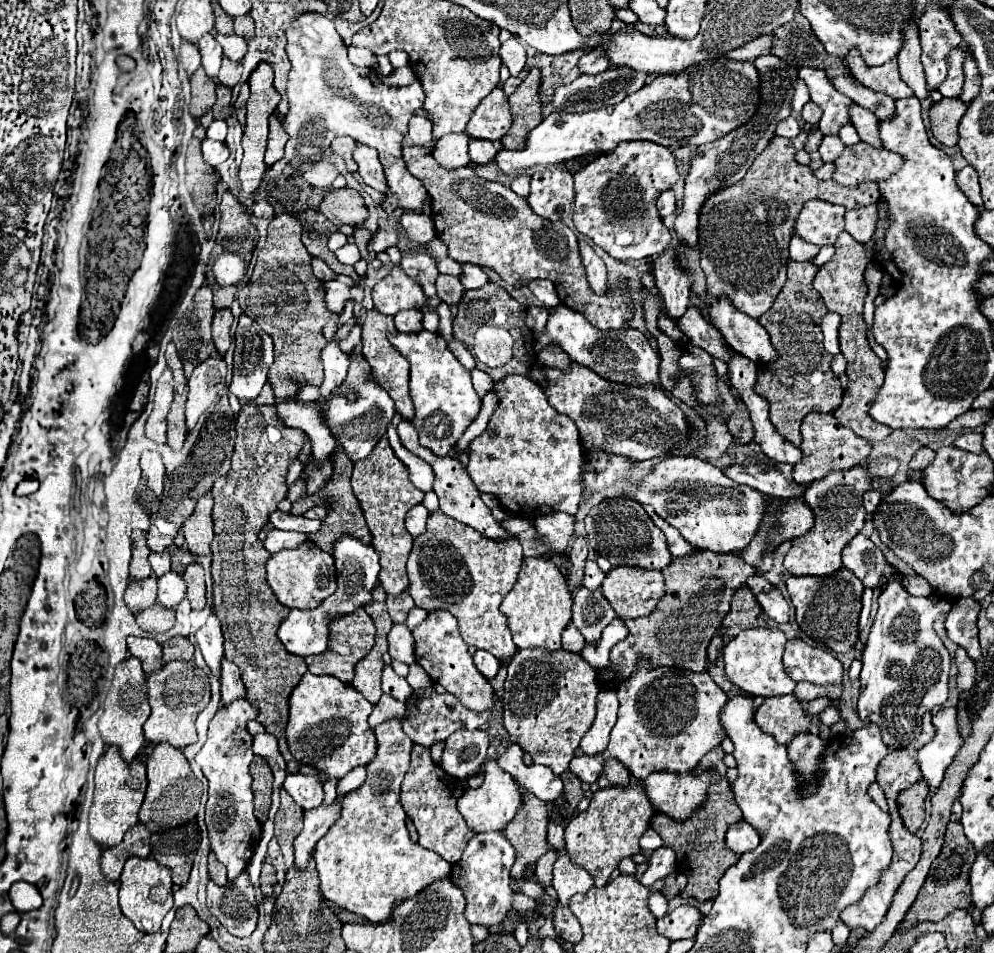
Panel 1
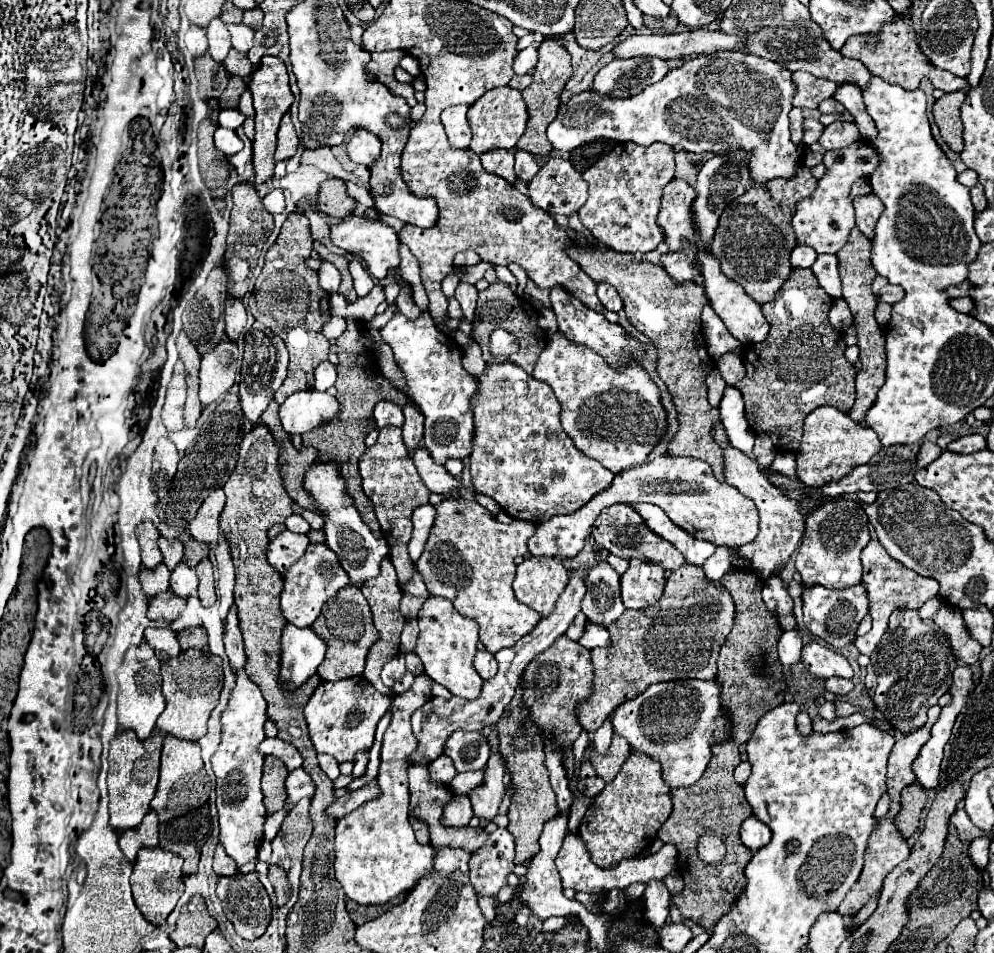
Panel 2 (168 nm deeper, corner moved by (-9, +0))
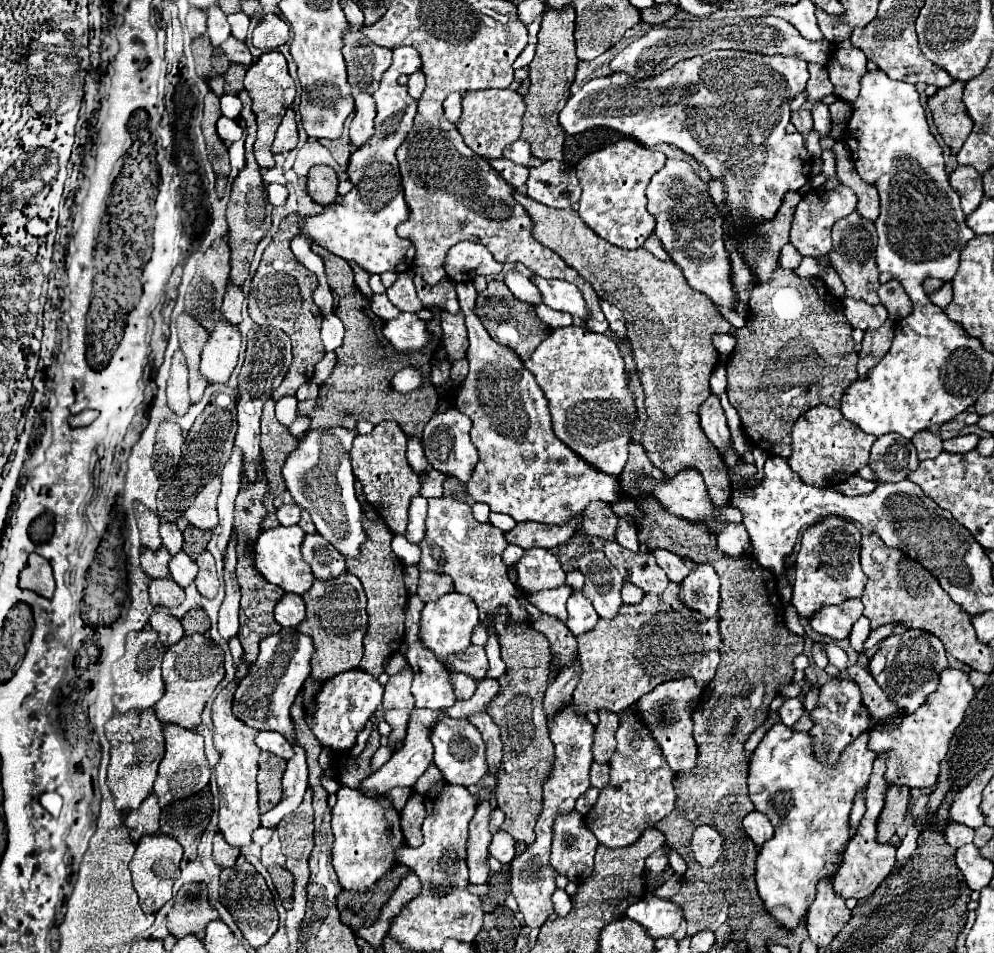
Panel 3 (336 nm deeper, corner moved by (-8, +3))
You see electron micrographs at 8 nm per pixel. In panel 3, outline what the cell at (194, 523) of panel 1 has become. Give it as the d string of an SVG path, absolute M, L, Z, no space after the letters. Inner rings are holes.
M220 476L212 478L196 496L196 500L186 510L186 518L192 526L202 530L212 530L218 524L216 498L220 494Z

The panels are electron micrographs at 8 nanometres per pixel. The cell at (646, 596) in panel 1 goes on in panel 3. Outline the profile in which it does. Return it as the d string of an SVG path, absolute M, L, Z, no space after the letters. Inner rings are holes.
M630 582L624 584L624 588L622 588L622 600L624 600L624 604L638 604L642 600L642 596L644 596L644 592L638 586L634 586Z

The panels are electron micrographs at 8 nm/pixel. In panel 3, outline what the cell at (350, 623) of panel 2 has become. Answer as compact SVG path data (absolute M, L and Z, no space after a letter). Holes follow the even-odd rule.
M344 572L338 578L314 580L312 588L302 596L306 602L306 618L298 624L298 632L314 640L314 658L312 658L312 678L326 682L332 676L358 668L362 660L362 638L368 626L366 614L366 594L360 580Z

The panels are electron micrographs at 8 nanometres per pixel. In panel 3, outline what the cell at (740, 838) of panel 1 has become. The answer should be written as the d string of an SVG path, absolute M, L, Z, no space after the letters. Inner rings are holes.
M758 810L750 812L750 814L744 818L744 830L748 832L748 836L750 836L758 846L762 846L762 844L774 834L774 828L772 828L770 820L768 820L762 812L758 812Z

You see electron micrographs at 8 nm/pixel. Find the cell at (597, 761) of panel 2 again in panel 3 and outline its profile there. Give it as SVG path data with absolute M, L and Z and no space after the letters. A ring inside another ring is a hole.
M598 710L600 722L594 726L594 744L592 754L594 762L608 764L610 756L616 750L616 728L618 728L618 716L608 710Z

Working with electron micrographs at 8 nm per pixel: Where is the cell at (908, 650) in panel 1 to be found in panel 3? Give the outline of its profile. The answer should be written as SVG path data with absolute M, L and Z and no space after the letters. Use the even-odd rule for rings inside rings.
M906 630L880 642L880 650L870 660L870 672L878 686L894 700L900 712L914 712L938 686L938 674L948 666L946 650L936 636L922 630Z

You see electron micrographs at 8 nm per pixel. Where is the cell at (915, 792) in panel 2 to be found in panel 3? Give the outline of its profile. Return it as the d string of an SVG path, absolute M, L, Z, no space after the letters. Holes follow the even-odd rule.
M890 786L884 794L884 808L878 816L878 842L886 844L890 838L896 834L896 828L904 822L906 810L908 810L908 800L910 800L910 788L906 786Z

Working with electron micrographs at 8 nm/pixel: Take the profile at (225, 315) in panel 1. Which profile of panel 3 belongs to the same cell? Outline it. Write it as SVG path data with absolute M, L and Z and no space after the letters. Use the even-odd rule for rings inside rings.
M228 282L226 286L226 296L224 296L224 304L222 304L222 314L224 318L238 326L242 322L242 306L244 306L244 294L240 290L240 286Z

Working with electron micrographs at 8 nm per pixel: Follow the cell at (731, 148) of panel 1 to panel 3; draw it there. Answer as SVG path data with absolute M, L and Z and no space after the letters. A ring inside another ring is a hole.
M712 178L712 180L708 182L708 186L710 186L710 196L712 196L714 204L716 204L716 206L722 206L722 202L724 202L724 198L726 198L726 192L724 192L724 188L722 188L722 182L716 180L716 178Z

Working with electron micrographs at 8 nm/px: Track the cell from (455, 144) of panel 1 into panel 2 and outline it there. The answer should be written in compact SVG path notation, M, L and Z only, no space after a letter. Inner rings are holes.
M465 105L447 107L441 113L441 121L443 121L443 127L447 131L449 143L455 149L469 149L469 143L471 143L471 129L469 129L469 123L467 123L465 115L467 115Z

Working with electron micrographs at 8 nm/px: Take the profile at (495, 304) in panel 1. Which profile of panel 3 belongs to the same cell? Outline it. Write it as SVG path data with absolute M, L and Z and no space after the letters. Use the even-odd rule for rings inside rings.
M498 280L488 282L488 288L478 294L478 298L476 298L476 314L482 320L488 334L496 342L510 346L520 356L520 360L524 360L524 362L532 356L532 352L538 348L538 344L546 336L550 336L550 332L552 332L550 326L542 324L542 320L536 316L536 310L534 310L532 304L514 298L514 294L508 290L508 286L504 282L498 282Z

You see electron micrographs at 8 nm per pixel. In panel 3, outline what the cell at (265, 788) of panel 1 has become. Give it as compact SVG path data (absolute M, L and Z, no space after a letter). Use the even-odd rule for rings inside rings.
M262 752L260 754L260 770L258 770L258 806L260 812L268 812L282 798L282 774L286 770L286 760Z

